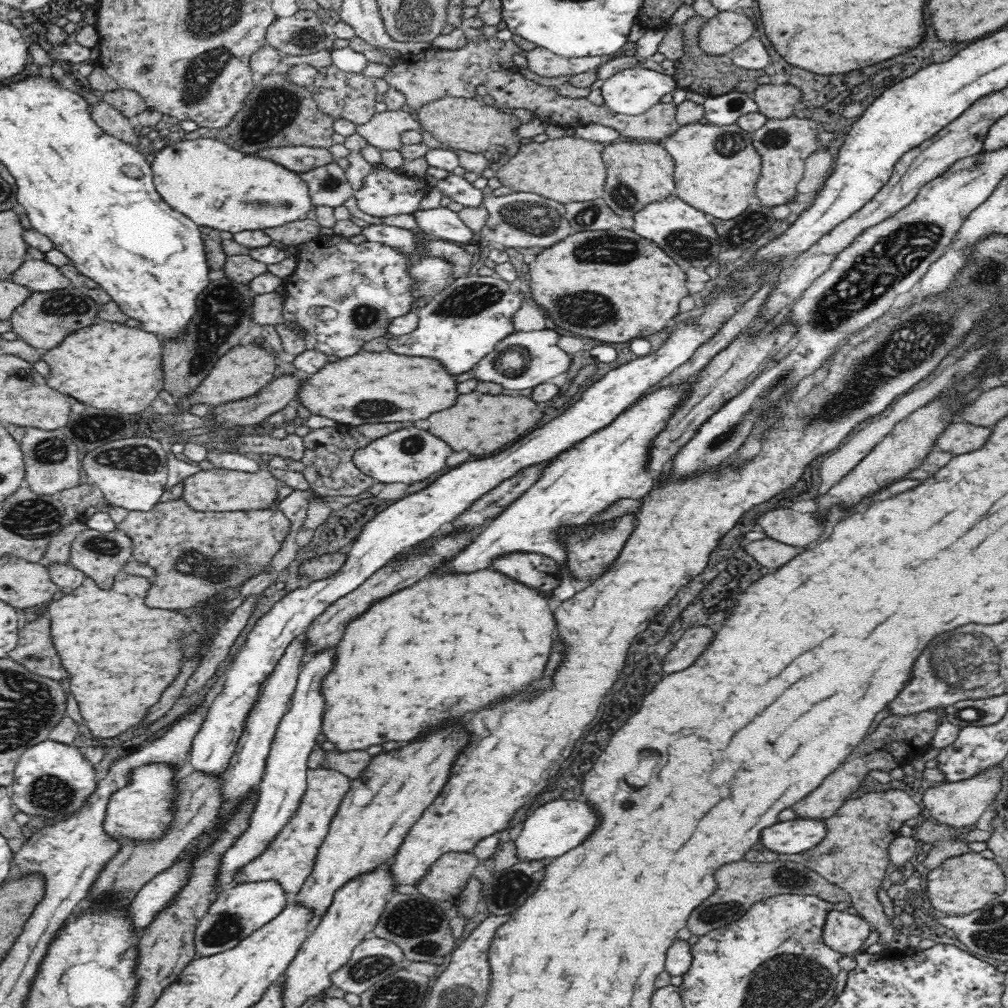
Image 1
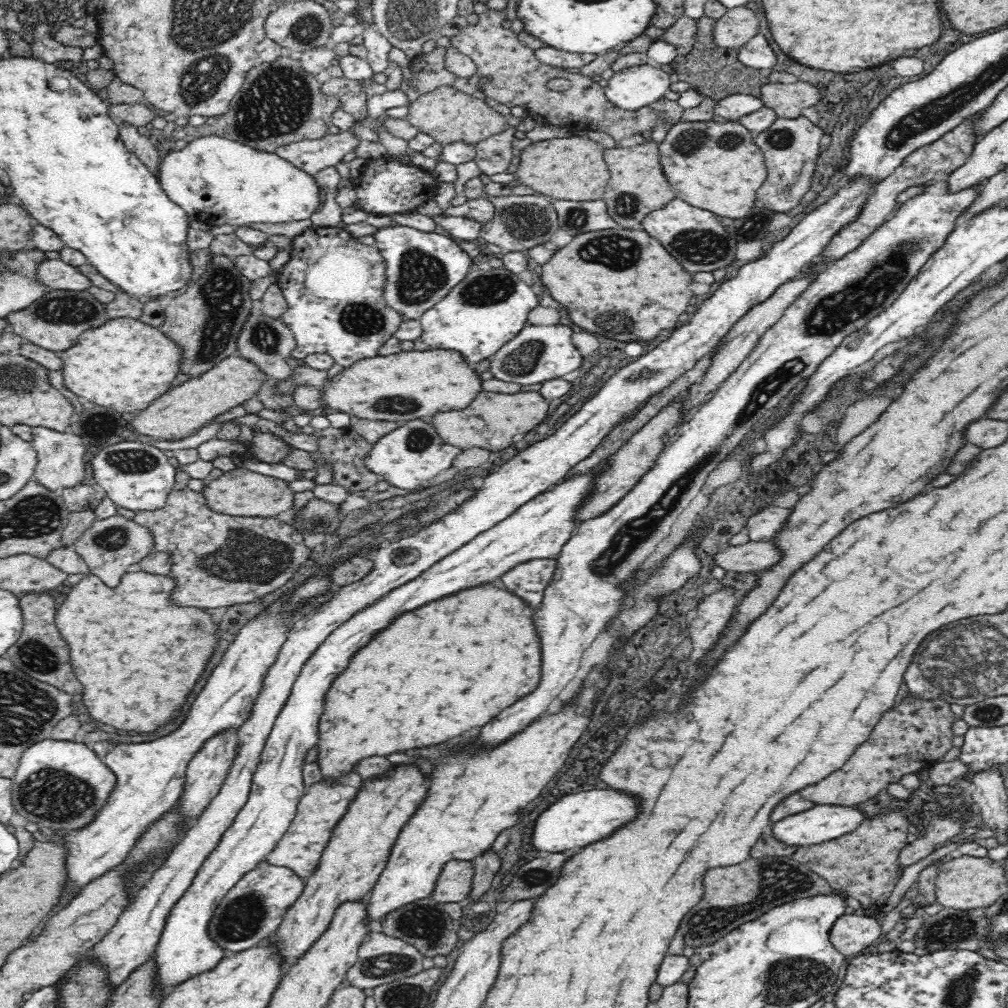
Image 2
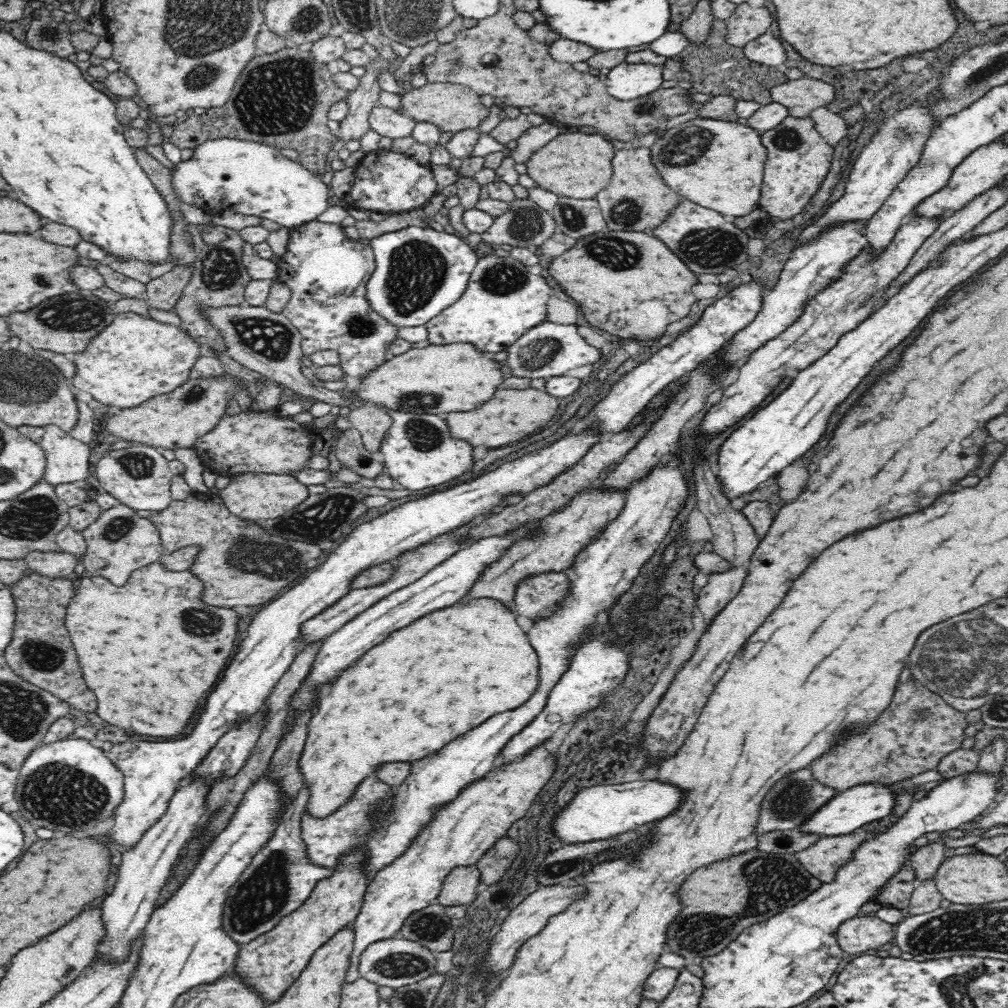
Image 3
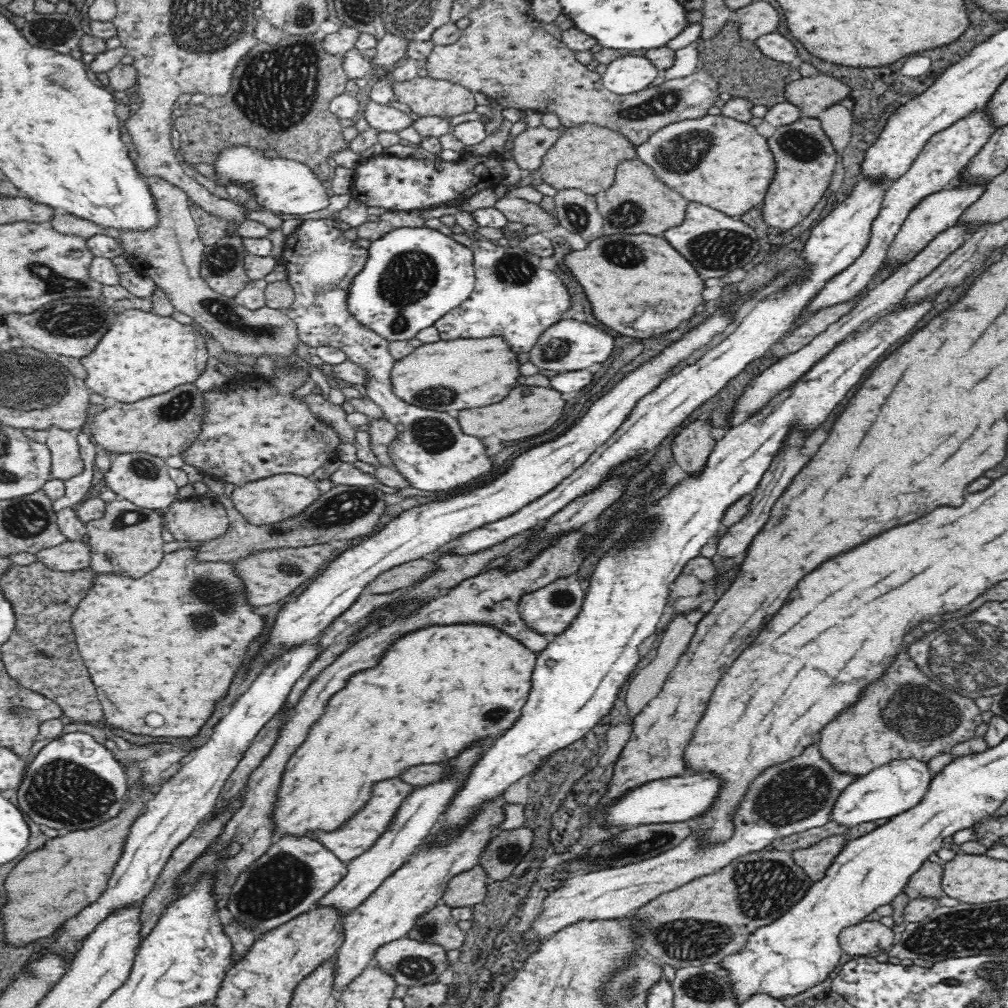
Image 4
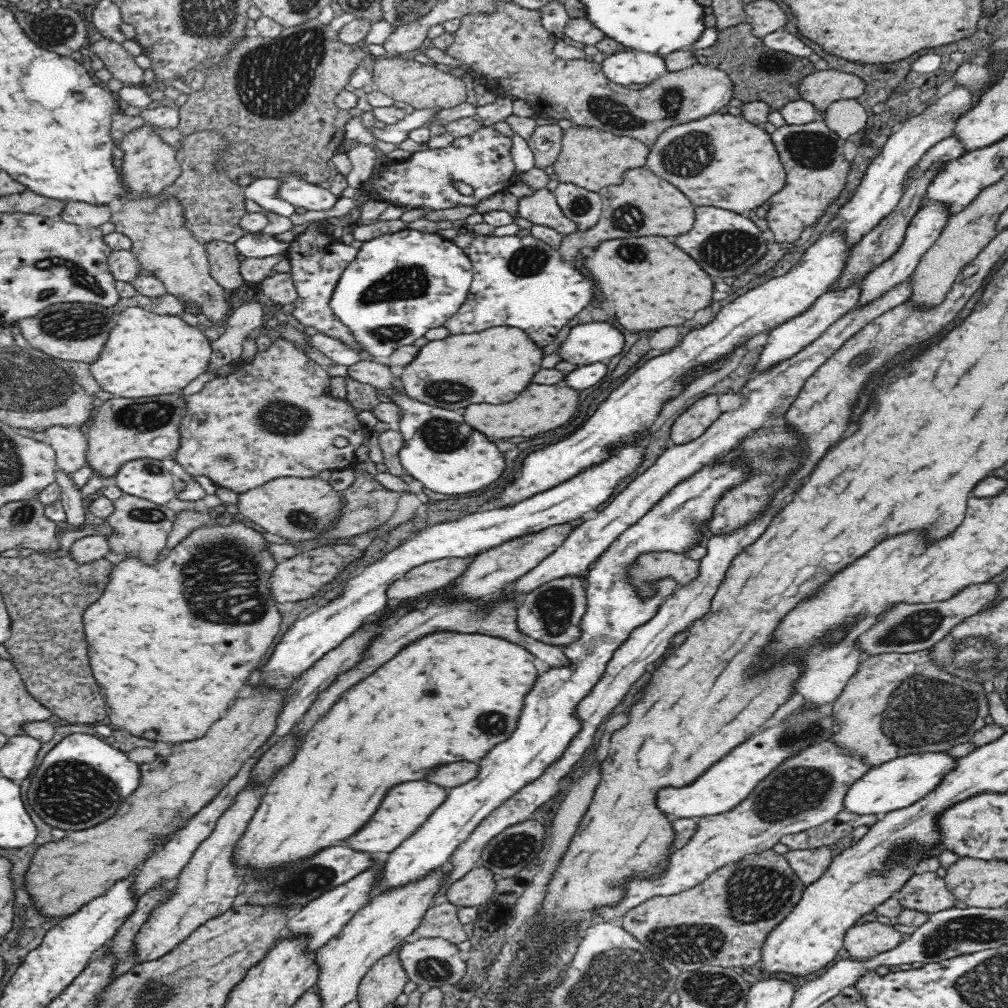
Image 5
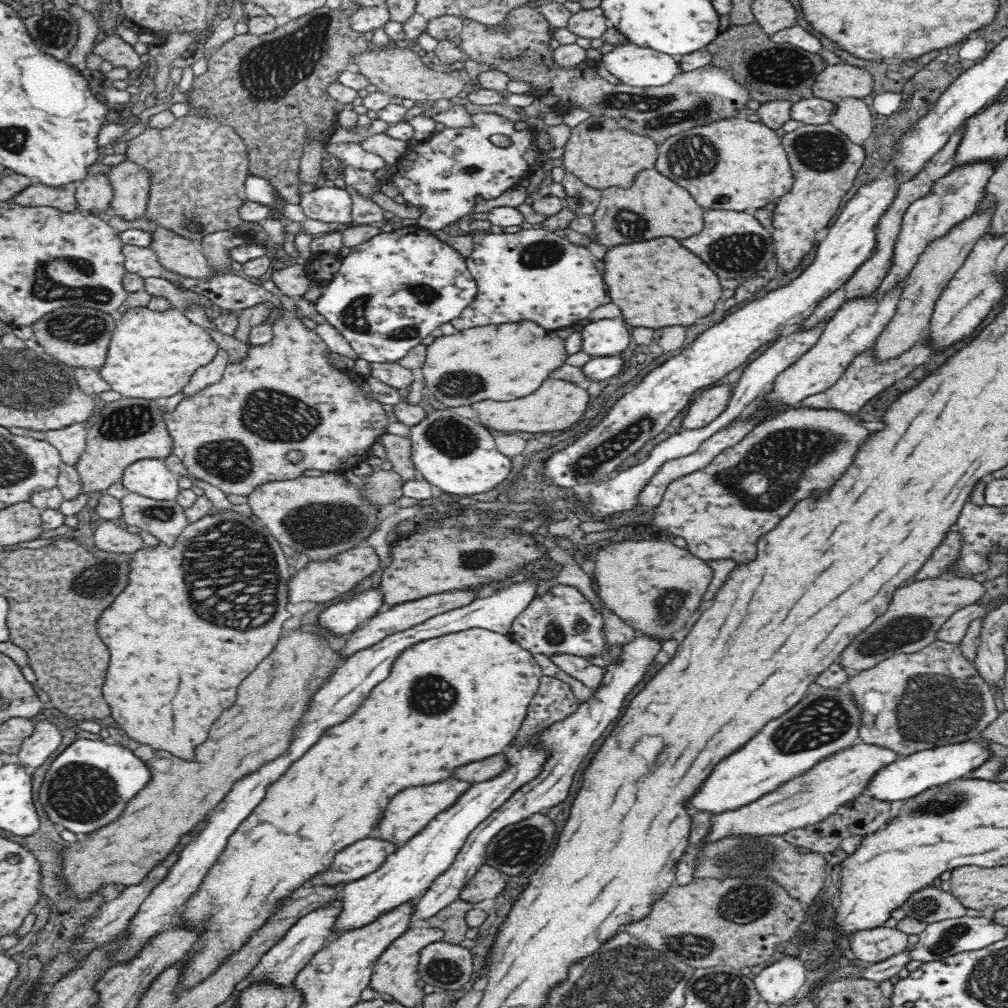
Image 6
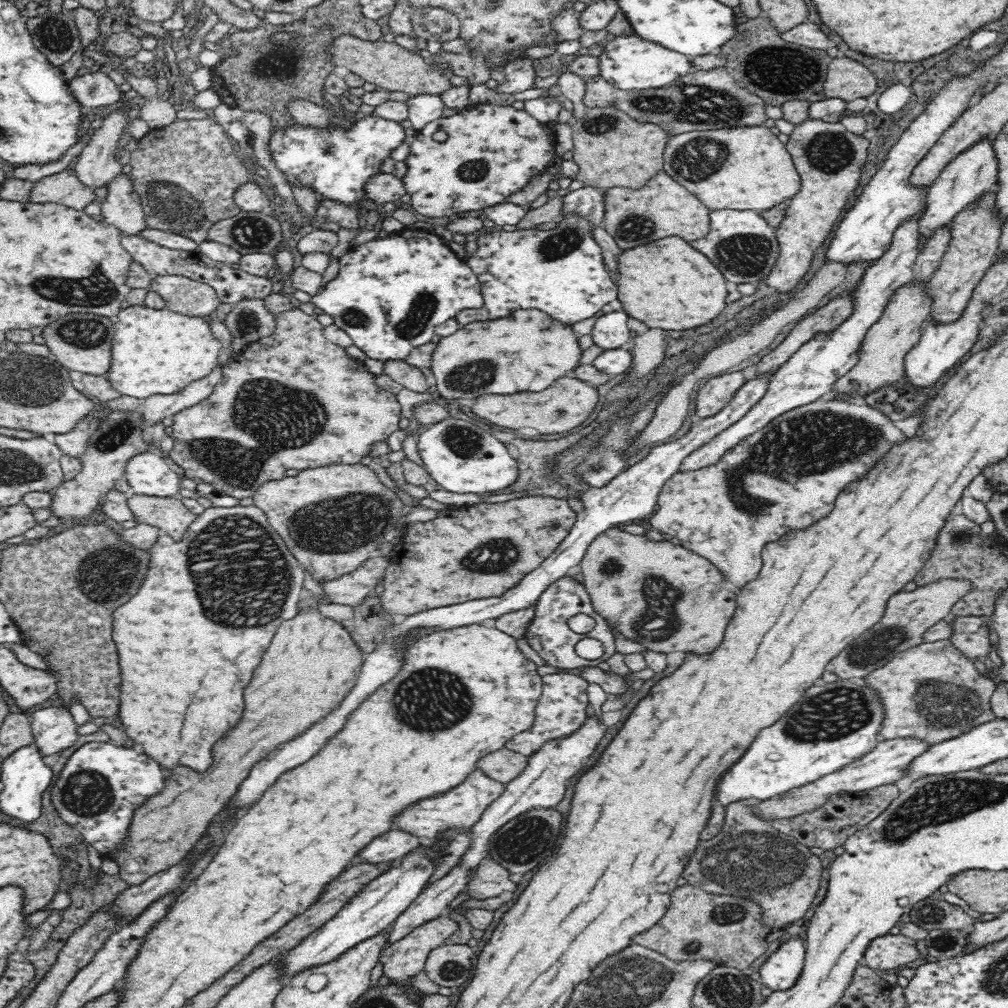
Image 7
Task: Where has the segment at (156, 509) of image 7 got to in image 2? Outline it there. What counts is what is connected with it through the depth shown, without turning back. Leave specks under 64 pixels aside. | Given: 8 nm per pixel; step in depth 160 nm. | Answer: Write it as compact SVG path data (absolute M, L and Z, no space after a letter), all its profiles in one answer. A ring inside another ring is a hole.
M117 514L106 520L96 520L88 531L75 540L73 550L86 562L89 574L98 576L106 586L114 588L129 566L140 563L151 554L152 542L154 539L146 528Z

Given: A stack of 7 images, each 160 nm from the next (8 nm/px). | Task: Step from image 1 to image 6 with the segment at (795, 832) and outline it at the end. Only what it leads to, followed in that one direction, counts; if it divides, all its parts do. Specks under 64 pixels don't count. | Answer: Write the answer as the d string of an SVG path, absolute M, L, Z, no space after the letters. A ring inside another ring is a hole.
M982 739L914 752L910 756L894 760L889 766L880 768L864 788L864 793L884 803L897 800L904 802L906 799L912 799L913 796L928 791L929 788L949 783L976 771L990 756L992 752L988 750L988 741Z

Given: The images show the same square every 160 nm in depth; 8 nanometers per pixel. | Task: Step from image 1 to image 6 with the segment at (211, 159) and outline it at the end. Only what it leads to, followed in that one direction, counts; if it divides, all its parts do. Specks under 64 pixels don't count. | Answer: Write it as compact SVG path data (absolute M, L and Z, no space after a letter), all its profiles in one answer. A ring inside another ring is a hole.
M323 186L300 192L299 197L299 205L308 219L322 222L351 222L352 200L345 189Z

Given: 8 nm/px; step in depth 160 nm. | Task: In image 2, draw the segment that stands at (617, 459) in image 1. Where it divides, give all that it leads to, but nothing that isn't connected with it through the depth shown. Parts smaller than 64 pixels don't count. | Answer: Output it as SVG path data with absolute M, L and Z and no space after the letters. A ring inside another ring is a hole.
M609 458L594 464L586 472L578 472L574 476L566 476L552 488L537 494L533 500L520 506L510 517L502 520L490 530L482 532L470 542L452 552L449 556L442 558L431 568L422 572L420 576L387 592L373 605L359 610L354 616L342 624L335 632L332 632L326 640L314 651L314 654L306 661L300 674L294 681L292 692L286 701L285 707L279 712L274 726L270 731L268 740L263 748L258 770L254 773L249 799L236 815L232 826L226 831L216 848L208 855L202 863L198 874L194 877L192 884L188 887L185 895L172 907L170 914L166 917L166 924L161 932L157 947L155 948L155 961L158 966L158 989L169 993L170 990L186 980L193 978L200 972L207 972L214 969L218 960L224 956L224 949L214 943L208 936L208 923L218 906L218 902L226 896L226 893L244 876L248 871L254 870L259 863L265 860L266 856L274 850L278 841L285 835L288 827L292 824L293 818L297 815L297 806L302 796L307 793L307 786L304 784L303 768L306 764L305 758L308 751L318 744L319 722L324 710L325 696L334 682L334 678L348 668L350 658L358 648L362 648L370 642L379 631L387 628L387 625L394 621L396 616L402 612L414 610L426 602L440 600L444 596L456 594L466 588L492 582L500 578L502 574L511 570L518 564L535 560L548 559L558 560L562 554L563 546L572 538L576 532L578 523L578 512L590 500L590 496L596 490L595 480L609 467Z

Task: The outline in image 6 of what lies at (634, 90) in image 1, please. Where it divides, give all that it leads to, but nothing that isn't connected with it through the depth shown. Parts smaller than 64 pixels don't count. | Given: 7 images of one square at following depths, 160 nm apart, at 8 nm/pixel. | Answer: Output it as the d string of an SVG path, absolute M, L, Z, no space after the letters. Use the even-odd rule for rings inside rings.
M634 44L617 46L604 54L601 63L614 77L625 85L634 87L660 87L672 82L681 72L672 55Z

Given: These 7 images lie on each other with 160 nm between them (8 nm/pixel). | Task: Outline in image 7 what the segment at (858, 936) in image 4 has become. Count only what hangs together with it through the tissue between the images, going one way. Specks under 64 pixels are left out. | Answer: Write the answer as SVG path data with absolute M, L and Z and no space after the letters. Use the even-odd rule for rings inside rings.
M888 933L878 936L864 950L863 962L866 967L876 972L916 965L920 961L920 954L914 941L902 933L896 935Z

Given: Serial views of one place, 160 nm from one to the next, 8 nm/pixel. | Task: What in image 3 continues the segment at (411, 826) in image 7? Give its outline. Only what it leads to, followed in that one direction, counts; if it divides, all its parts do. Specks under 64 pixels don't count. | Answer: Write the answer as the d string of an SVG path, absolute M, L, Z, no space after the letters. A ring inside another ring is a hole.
M366 778L366 780L362 780L358 784L358 788L354 790L352 798L344 806L340 806L334 812L330 812L330 815L326 816L326 818L312 816L307 811L307 807L305 810L302 810L300 837L302 837L302 842L304 847L306 847L306 859L318 867L332 869L338 856L344 854L346 850L350 850L352 846L364 844L364 840L370 835L370 830L372 830L372 823L368 819L370 806L372 806L372 802L380 800L382 794L384 794L384 800L390 798L392 796L390 786L380 784L378 778Z

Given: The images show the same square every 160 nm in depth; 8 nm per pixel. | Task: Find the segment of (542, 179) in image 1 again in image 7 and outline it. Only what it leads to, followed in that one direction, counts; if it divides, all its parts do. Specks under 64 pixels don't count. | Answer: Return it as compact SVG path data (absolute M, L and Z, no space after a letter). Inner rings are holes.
M614 106L608 108L586 107L585 110L585 115L581 119L572 120L571 124L571 139L574 142L572 158L573 162L578 165L576 180L583 182L584 186L602 189L622 186L639 189L646 184L646 180L650 180L651 176L662 170L662 152L668 142L668 134L662 128L658 128L654 124L640 124Z

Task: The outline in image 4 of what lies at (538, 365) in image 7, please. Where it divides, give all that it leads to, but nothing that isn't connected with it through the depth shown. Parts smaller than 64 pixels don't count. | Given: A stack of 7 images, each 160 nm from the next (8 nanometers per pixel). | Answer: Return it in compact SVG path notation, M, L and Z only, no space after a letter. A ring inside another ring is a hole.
M497 336L423 343L408 356L395 360L390 370L390 385L396 397L418 408L438 412L482 408L504 400L516 386L520 376L516 355L506 341Z

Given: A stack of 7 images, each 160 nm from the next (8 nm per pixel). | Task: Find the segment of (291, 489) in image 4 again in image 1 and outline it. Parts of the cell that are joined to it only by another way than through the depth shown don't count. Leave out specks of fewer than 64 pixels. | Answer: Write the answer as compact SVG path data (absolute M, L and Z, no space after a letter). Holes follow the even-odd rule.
M216 467L198 470L196 474L184 478L181 483L184 486L181 499L191 510L196 512L271 509L271 504L276 500L277 490L281 484L269 469L261 468L251 473Z

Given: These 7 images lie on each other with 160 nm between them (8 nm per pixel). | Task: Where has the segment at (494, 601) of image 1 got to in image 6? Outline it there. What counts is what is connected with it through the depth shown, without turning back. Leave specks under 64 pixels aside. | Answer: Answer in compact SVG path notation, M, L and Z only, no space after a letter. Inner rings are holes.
M482 628L466 630L462 632L452 632L448 636L438 636L436 638L429 638L422 642L413 644L410 648L406 648L404 652L400 652L394 659L394 664L390 666L390 672L386 680L377 684L366 698L360 704L360 708L354 712L352 718L346 718L344 724L332 726L328 728L330 732L324 732L322 738L318 740L318 744L314 744L304 756L301 756L297 761L286 770L278 781L274 782L267 788L267 793L262 802L254 808L250 816L246 817L240 823L240 826L232 833L232 836L227 840L225 849L220 853L218 860L214 866L210 867L207 875L204 877L199 889L192 895L189 901L185 903L186 911L182 914L183 922L191 924L191 926L199 926L202 928L202 942L198 952L187 962L188 968L182 976L182 989L192 987L202 980L205 980L211 974L222 960L226 960L226 956L240 948L248 936L258 930L266 918L270 918L274 914L276 902L280 902L282 898L286 898L292 890L305 886L306 878L326 870L326 866L332 864L334 856L338 850L342 850L348 844L354 844L356 840L362 840L366 836L371 836L372 830L378 826L378 820L382 818L382 810L386 808L386 804L390 802L392 796L396 796L400 790L410 788L410 786L426 786L434 784L450 777L450 774L458 766L470 764L470 762L478 762L484 760L489 756L502 753L516 738L520 727L522 726L524 718L526 718L528 705L532 700L534 694L539 687L542 671L540 665L533 657L533 653L525 648L522 648L509 634L499 634L498 632L491 632Z

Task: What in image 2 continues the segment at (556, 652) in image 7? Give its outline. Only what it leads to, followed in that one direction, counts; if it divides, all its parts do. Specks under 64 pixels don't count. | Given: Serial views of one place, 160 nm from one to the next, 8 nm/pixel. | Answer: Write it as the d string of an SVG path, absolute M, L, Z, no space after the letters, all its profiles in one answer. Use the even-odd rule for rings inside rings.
M535 559L517 566L500 576L502 584L533 608L541 607L544 590L550 584L556 569L555 560Z

